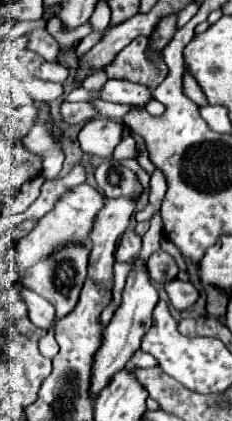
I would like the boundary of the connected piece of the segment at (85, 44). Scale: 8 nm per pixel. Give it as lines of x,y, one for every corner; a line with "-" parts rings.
106,28
102,32
91,33
88,36
84,37
76,48
76,55
78,56
78,58
81,58
82,56
84,56
84,54
87,51
89,51
93,46
95,46
97,43
99,43
102,36
104,35
104,32
106,32
108,30
109,30
109,28

